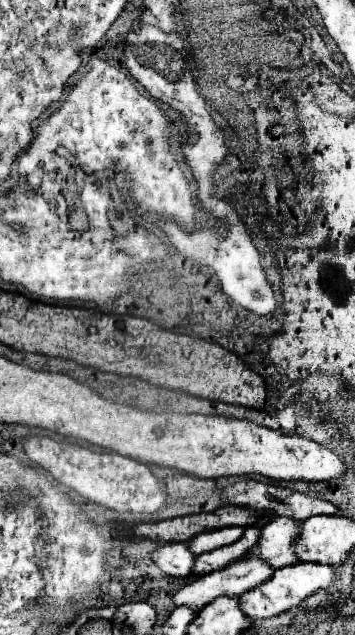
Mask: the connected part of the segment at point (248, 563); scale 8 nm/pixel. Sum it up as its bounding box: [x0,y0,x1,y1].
[174,556,274,610]

